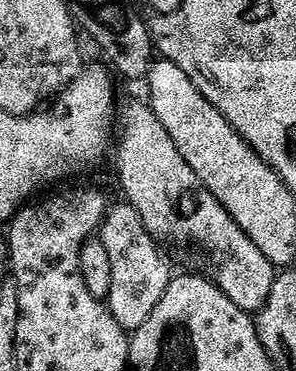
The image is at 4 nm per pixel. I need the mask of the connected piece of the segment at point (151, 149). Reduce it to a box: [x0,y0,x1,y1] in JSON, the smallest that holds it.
[115,100,277,314]

